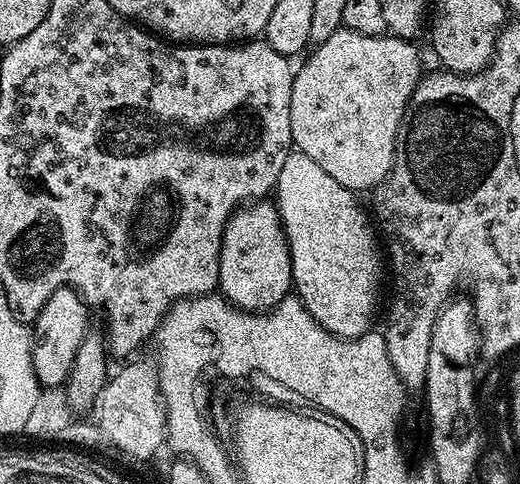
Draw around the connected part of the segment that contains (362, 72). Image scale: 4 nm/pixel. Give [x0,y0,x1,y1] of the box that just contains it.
[290,27,424,191]

